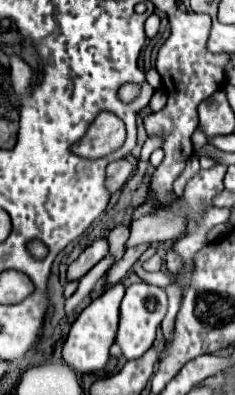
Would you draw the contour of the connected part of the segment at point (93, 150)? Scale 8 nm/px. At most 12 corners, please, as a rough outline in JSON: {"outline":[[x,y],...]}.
{"outline":[[101,111],[71,151],[97,159],[125,141],[123,121]]}

